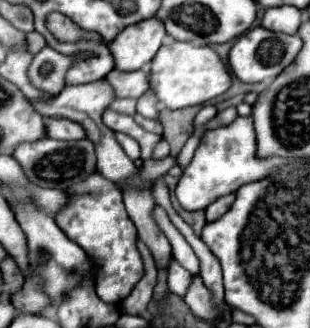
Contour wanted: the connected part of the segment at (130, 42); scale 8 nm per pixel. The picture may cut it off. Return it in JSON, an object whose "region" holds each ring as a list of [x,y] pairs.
{"region":[[[156,17],[126,27],[114,41],[108,43],[114,57],[114,69],[136,71],[148,65],[160,49],[164,35],[164,25]]]}

